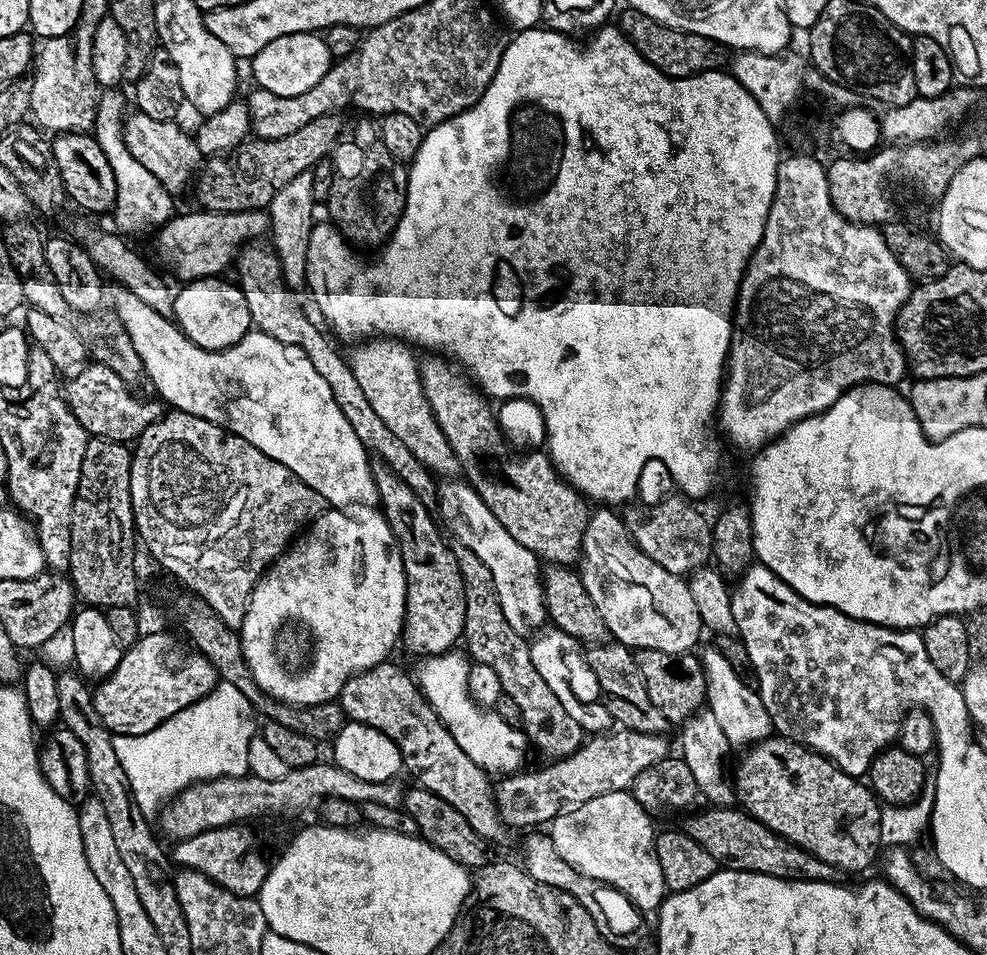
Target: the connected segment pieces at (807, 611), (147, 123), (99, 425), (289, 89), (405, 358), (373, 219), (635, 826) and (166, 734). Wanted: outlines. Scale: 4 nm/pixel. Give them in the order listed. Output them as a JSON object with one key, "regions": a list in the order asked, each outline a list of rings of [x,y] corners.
{"regions":[[[[759,562],[735,581],[731,593],[736,632],[746,646],[751,675],[756,675],[755,687],[772,719],[773,729],[785,740],[805,744],[835,762],[846,774],[864,778],[873,758],[899,737],[905,717],[912,709],[920,709],[932,719],[939,742],[952,740],[952,736],[964,732],[968,711],[963,687],[934,670],[919,631],[868,624],[842,614],[837,608],[810,602]]],[[[139,110],[133,111],[133,116],[131,113],[124,121],[124,141],[130,154],[134,154],[134,158],[162,182],[164,189],[173,194],[179,194],[184,184],[191,185],[202,167],[202,154],[195,135],[178,125],[176,120],[155,120]]],[[[95,362],[88,363],[78,378],[69,379],[63,393],[74,418],[78,418],[89,437],[101,436],[123,444],[136,442],[143,431],[166,412],[165,405],[159,399],[140,401],[136,396],[139,395],[126,382],[122,382],[110,366]]],[[[299,32],[298,34],[286,34],[282,38],[274,38],[270,42],[266,42],[266,46],[250,60],[252,76],[256,79],[255,87],[265,88],[270,90],[270,94],[278,94],[279,96],[306,94],[306,90],[310,90],[314,86],[318,86],[318,82],[322,82],[322,78],[328,73],[328,69],[332,67],[333,63],[334,53],[329,48],[327,39],[315,32]]],[[[372,338],[355,345],[348,364],[358,378],[370,407],[386,422],[387,428],[410,449],[429,472],[440,478],[452,478],[460,472],[460,463],[446,442],[446,434],[438,426],[428,399],[422,390],[418,360],[412,357],[413,349],[403,340],[395,338]]],[[[360,118],[356,125],[352,129],[345,131],[341,135],[340,139],[336,141],[336,147],[332,149],[330,153],[330,159],[333,166],[333,186],[330,187],[330,194],[326,203],[326,209],[330,215],[331,223],[335,224],[337,228],[340,229],[344,239],[351,242],[353,245],[356,244],[377,244],[377,246],[383,245],[385,241],[391,237],[394,229],[400,225],[400,217],[404,215],[404,207],[406,206],[406,194],[408,193],[408,168],[405,167],[401,161],[394,158],[394,154],[390,154],[390,150],[386,150],[386,142],[382,142],[382,134],[380,133],[379,123],[373,122],[371,124],[371,119]]],[[[631,791],[611,792],[602,794],[598,798],[590,798],[578,810],[570,810],[570,814],[562,814],[550,825],[550,835],[554,842],[554,850],[570,866],[574,866],[584,876],[594,878],[603,884],[609,884],[617,888],[641,913],[652,914],[659,909],[666,895],[662,866],[656,857],[657,829],[652,829],[653,817],[645,810],[637,800],[632,797]]],[[[219,681],[206,698],[172,715],[149,734],[114,734],[114,751],[122,770],[126,771],[139,809],[152,818],[166,803],[194,784],[247,775],[249,744],[256,734],[254,719],[245,695],[233,685]]]]}

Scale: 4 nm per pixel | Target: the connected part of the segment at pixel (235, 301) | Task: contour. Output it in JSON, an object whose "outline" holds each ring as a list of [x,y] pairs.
{"outline":[[[220,278],[194,280],[183,285],[181,292],[175,293],[173,308],[174,320],[181,332],[198,346],[209,352],[219,352],[237,344],[253,327],[250,310],[246,306],[246,298],[235,283],[223,284]]]}

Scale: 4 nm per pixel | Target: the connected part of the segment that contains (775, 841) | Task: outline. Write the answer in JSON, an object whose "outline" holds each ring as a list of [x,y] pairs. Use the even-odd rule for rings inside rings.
{"outline":[[[705,807],[705,812],[697,811],[693,820],[682,825],[683,831],[694,842],[712,854],[721,869],[730,872],[757,872],[783,880],[826,880],[835,881],[838,869],[810,854],[805,848],[791,844],[784,836],[758,822],[739,807]]]}

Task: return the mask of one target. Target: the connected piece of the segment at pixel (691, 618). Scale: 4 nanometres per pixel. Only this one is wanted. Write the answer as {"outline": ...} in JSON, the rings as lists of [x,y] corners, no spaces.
{"outline":[[[600,506],[589,515],[578,561],[578,571],[586,586],[586,594],[590,594],[590,602],[598,606],[598,614],[602,614],[602,622],[606,622],[611,639],[633,650],[649,648],[670,654],[692,652],[696,648],[696,639],[702,633],[702,625],[687,579],[670,574],[648,558],[628,535],[623,519],[612,512],[615,511],[611,507]]]}

